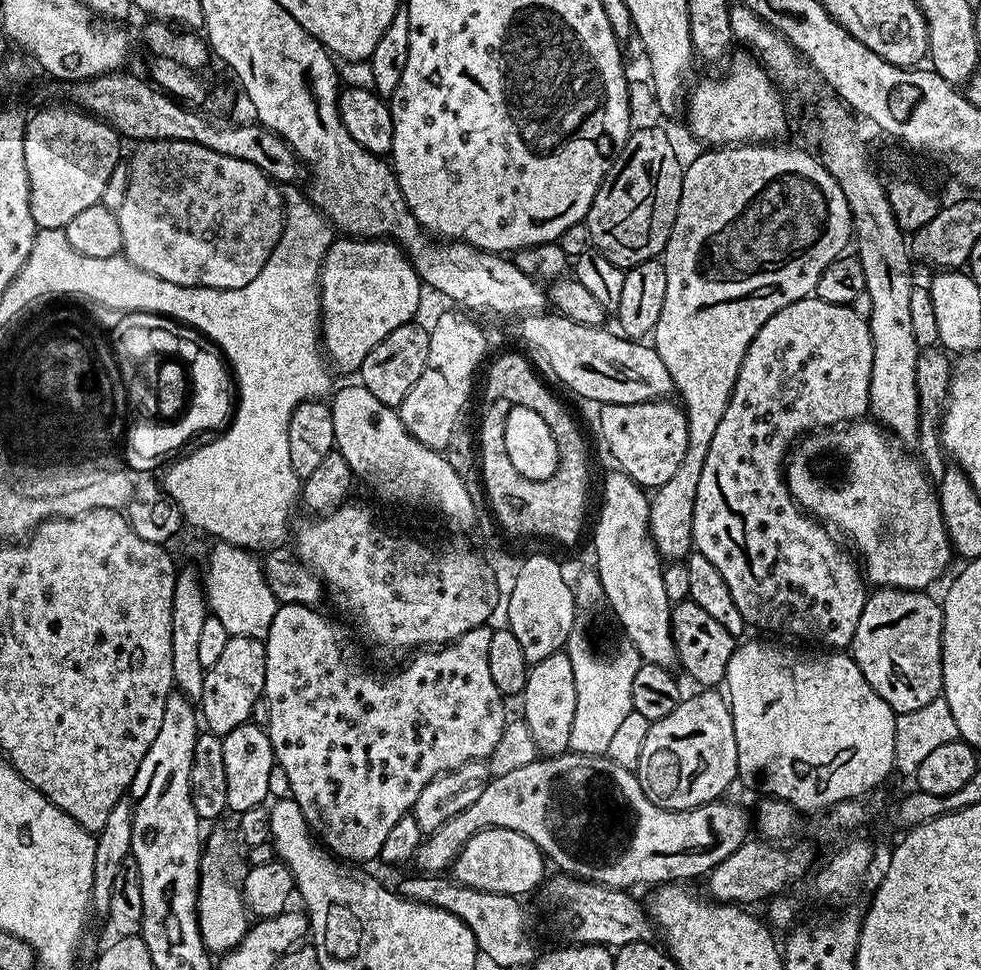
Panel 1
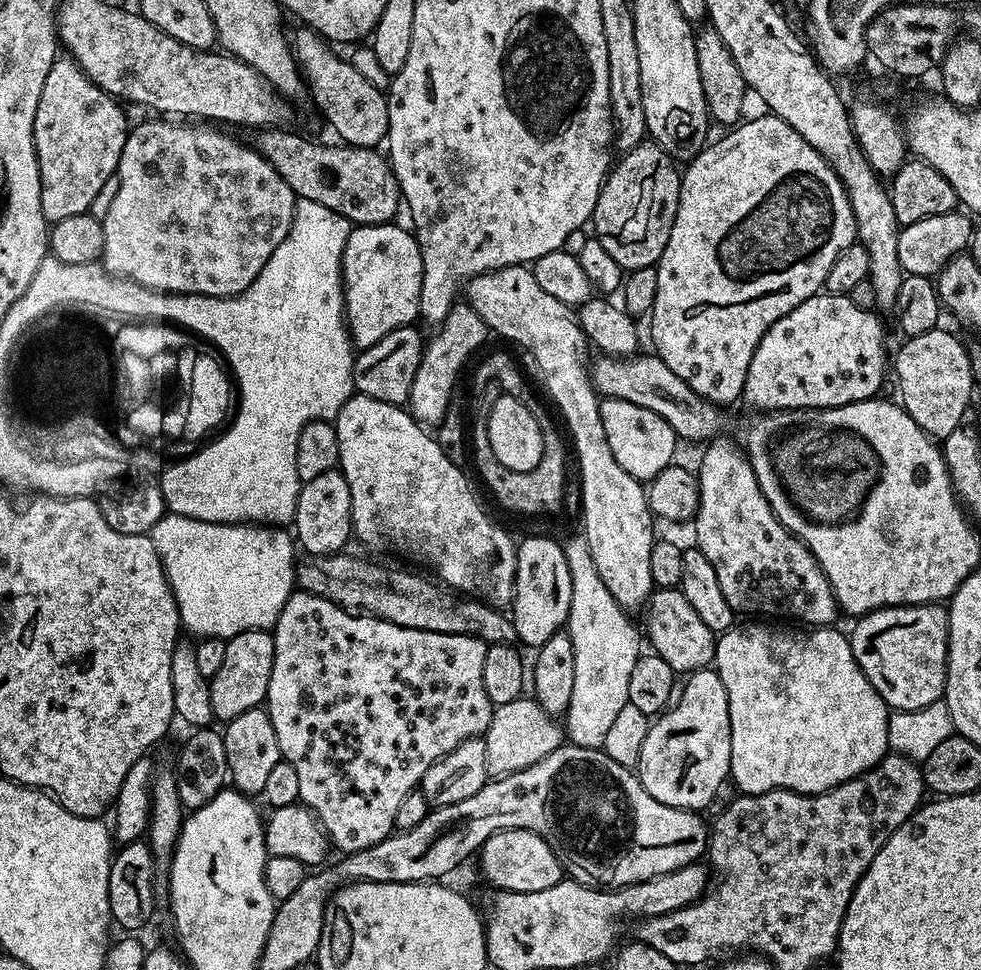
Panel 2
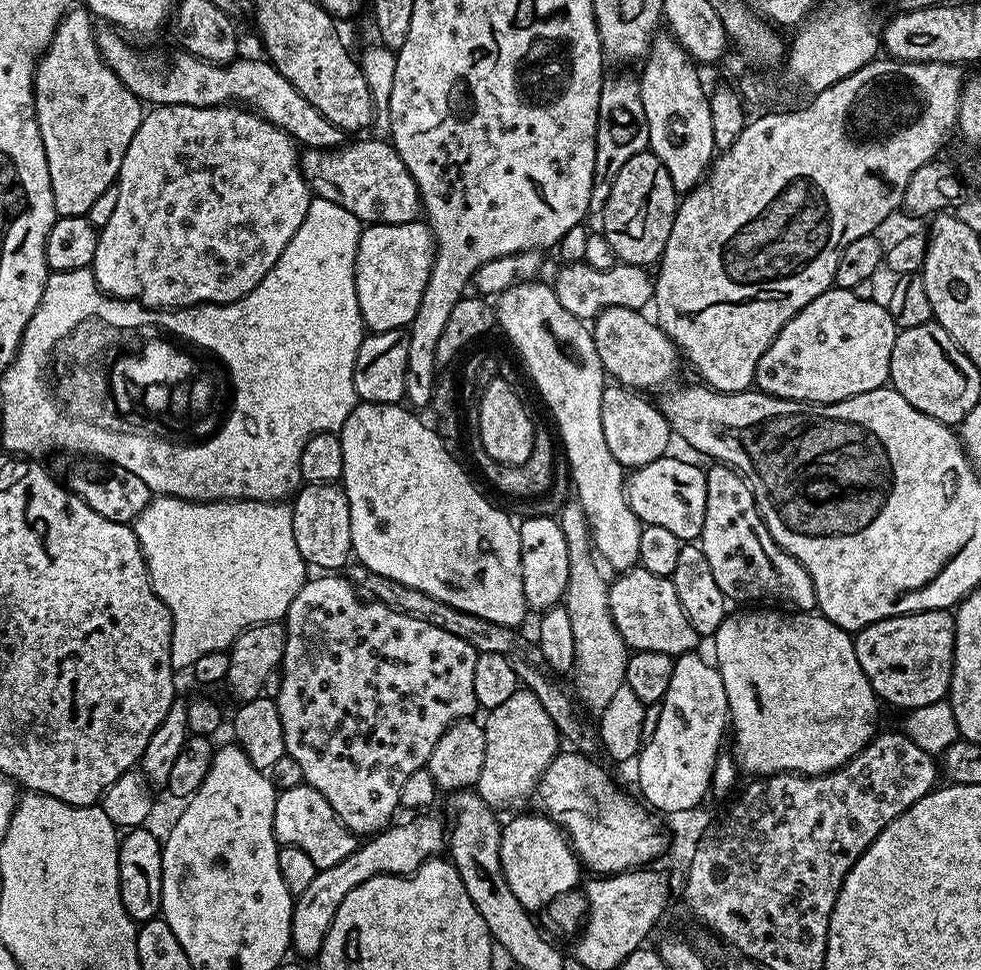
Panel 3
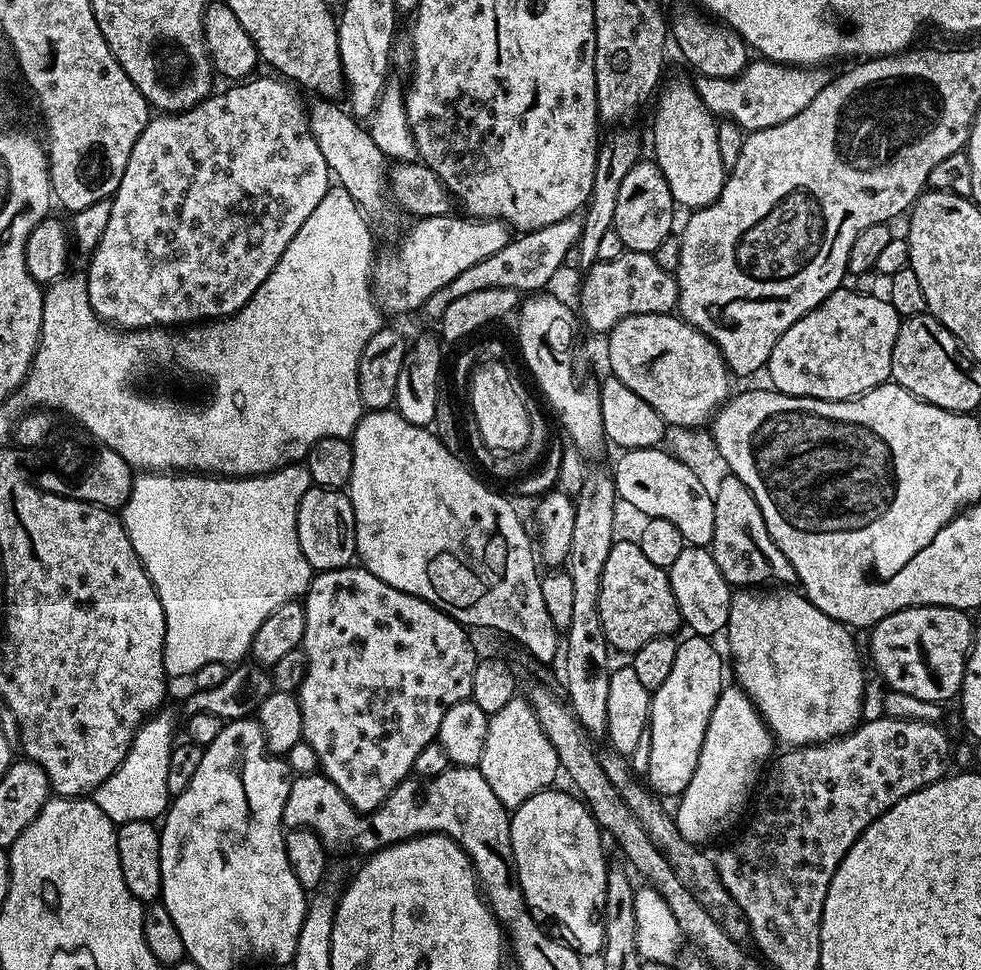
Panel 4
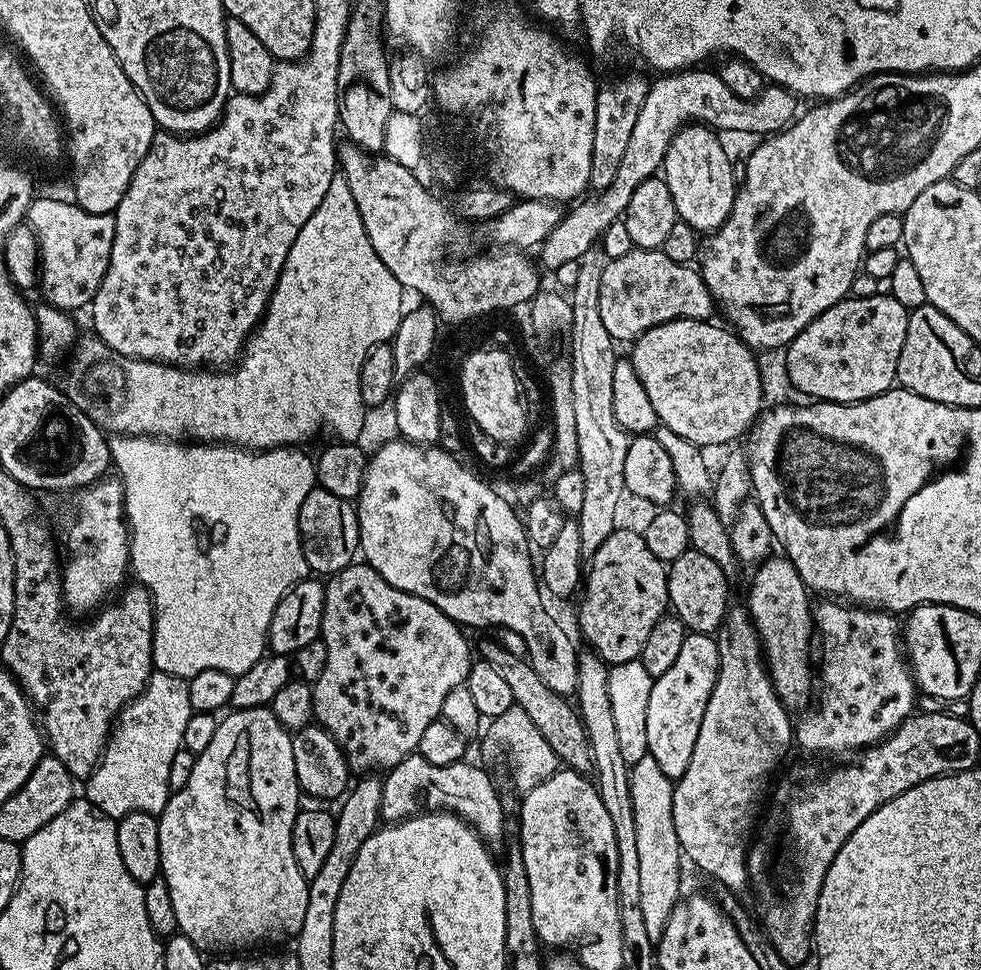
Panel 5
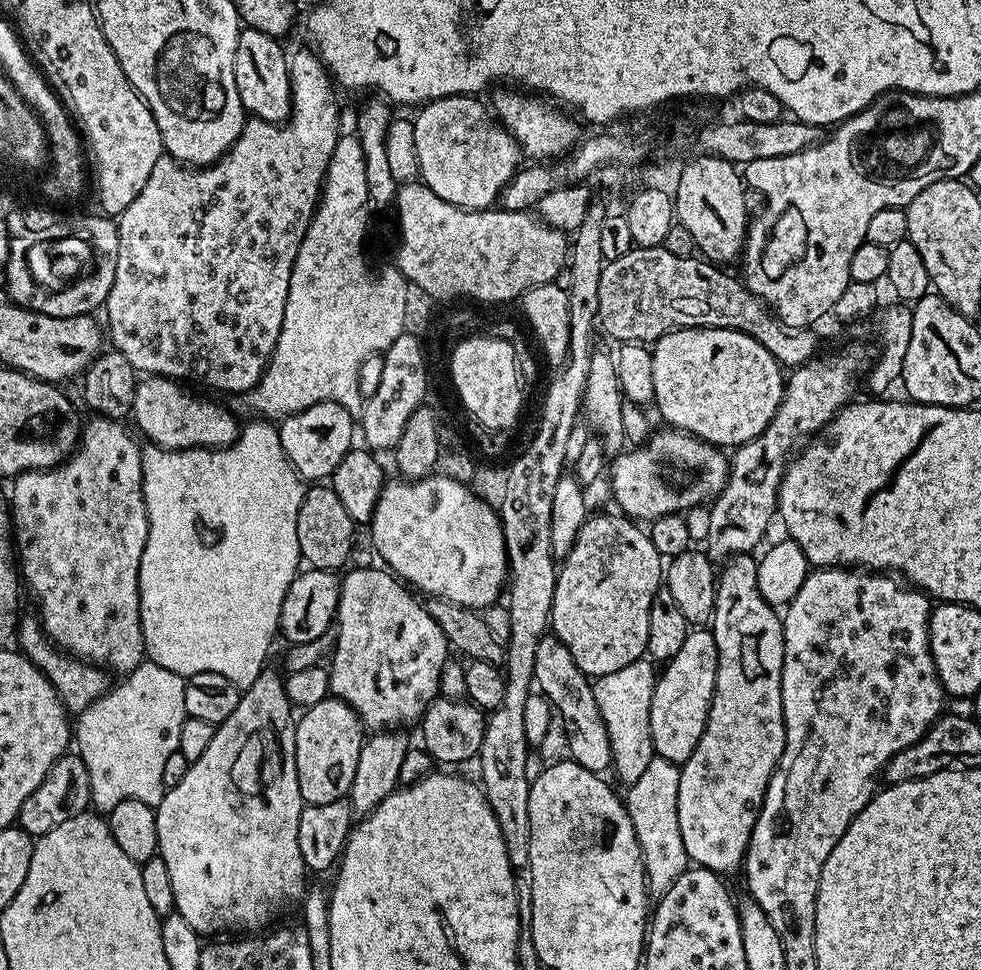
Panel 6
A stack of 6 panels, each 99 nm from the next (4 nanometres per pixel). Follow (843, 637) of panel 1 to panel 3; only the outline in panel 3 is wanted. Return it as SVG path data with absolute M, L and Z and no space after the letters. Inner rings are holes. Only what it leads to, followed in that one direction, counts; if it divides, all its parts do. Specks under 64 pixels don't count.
M833 286L827 288L822 294L818 294L818 298L814 298L814 302L810 302L802 310L798 310L798 314L794 314L794 318L790 318L790 322L786 322L786 326L782 326L780 333L772 339L772 345L766 350L766 354L762 354L762 358L756 367L755 387L759 391L771 396L777 396L783 400L805 400L811 404L833 404L839 400L845 400L846 398L857 396L863 392L869 392L875 388L885 387L890 380L890 354L894 350L894 342L896 341L898 329L887 307L883 303L876 303L875 299L858 298L856 291L851 288ZM717 463L712 467L716 468L707 469L706 522L698 543L706 554L706 562L710 562L710 570L714 570L718 590L729 601L756 600L768 595L776 600L789 600L792 603L789 605L796 610L815 609L816 595L810 574L774 542L744 477L726 464Z

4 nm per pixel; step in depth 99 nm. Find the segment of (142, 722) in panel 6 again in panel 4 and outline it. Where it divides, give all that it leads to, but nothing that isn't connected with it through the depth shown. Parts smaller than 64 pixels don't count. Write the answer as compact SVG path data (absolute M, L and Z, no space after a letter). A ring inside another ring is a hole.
M164 711L153 713L140 725L136 736L132 739L131 750L118 770L93 793L92 798L97 806L118 826L128 821L155 821L167 811L170 803L167 771L170 768L170 754L176 738L174 738L174 718Z

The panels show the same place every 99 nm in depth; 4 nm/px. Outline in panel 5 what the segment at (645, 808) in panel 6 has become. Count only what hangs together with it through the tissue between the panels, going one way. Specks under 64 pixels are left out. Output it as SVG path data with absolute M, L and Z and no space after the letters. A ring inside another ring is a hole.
M644 756L631 765L630 802L634 806L634 830L638 834L638 859L641 870L642 913L646 918L646 929L653 942L659 940L670 910L682 899L680 892L680 860L682 853L678 834L674 830L674 781L658 767L652 756Z

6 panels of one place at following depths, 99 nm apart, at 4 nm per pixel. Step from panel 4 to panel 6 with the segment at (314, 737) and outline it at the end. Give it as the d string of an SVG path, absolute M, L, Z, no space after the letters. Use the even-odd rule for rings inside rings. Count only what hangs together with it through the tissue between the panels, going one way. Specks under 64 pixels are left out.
M356 568L343 573L336 607L336 647L330 653L332 664L328 673L331 695L349 704L365 729L396 730L404 726L400 724L415 725L432 701L440 696L442 670L450 663L450 645L446 634L442 634L442 626L434 622L427 607L419 604L391 572L380 568Z

